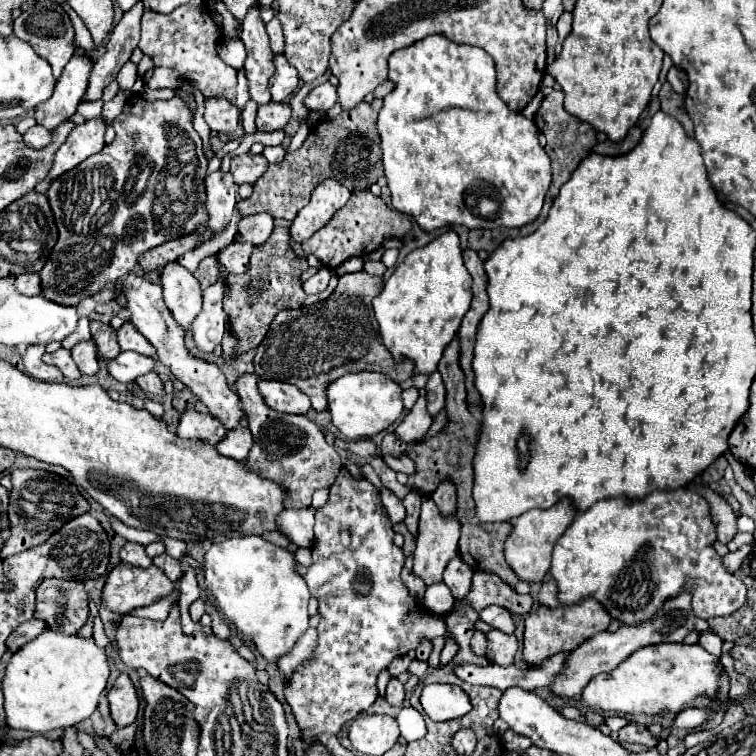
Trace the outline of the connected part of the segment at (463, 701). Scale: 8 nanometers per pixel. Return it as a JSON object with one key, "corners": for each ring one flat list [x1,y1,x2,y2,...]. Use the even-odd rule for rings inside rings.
{"corners":[[429,684,421,694,423,712,433,722,447,722,453,718,465,716,473,706,469,696,453,684]]}

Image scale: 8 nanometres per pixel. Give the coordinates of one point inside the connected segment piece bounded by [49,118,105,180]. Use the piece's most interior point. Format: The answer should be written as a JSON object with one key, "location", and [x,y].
{"location":[86,140]}

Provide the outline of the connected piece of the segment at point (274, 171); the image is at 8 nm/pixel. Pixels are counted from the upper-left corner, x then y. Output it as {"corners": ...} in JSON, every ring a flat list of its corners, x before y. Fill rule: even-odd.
{"corners":[[359,102,355,108,341,112,337,118,325,118,311,128,303,146,295,152,287,152,283,162,271,164,263,174,261,182,253,188,249,200,239,200,237,210,241,216,251,216,267,212,273,218,293,220,297,212,309,202,311,190,325,178,339,180,345,188,367,190,383,174,379,132,377,132,377,112,367,102],[367,112,367,126,365,126]]}

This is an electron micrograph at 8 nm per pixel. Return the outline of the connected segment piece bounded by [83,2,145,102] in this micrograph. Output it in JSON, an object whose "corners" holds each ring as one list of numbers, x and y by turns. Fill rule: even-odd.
{"corners":[[137,2,129,12,125,12,121,22,113,28,111,38,105,44,107,52,99,60,95,60,91,68,83,102,99,100,103,94,103,88,107,88,115,80,119,68,131,58,131,52,137,48,137,42,139,42,143,10,145,8,141,6,141,2]]}

